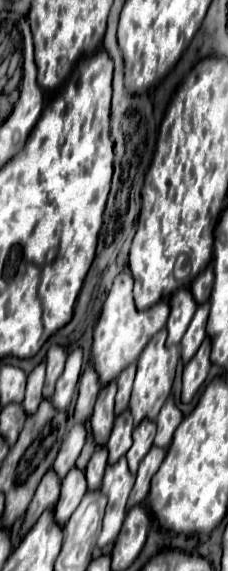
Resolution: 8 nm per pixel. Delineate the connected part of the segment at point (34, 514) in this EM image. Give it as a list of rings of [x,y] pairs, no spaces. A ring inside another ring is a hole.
[[[51,468],[39,482],[37,486],[37,492],[29,504],[29,510],[25,512],[25,520],[23,520],[23,526],[21,526],[21,536],[37,522],[37,518],[41,516],[43,510],[47,508],[53,508],[59,500],[59,486],[61,486],[61,480],[57,476],[57,472]]]

